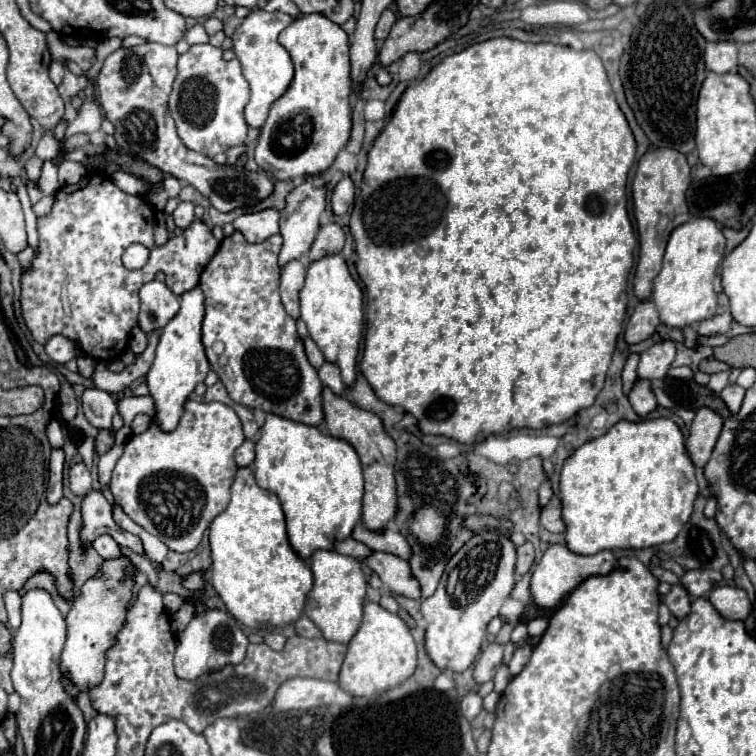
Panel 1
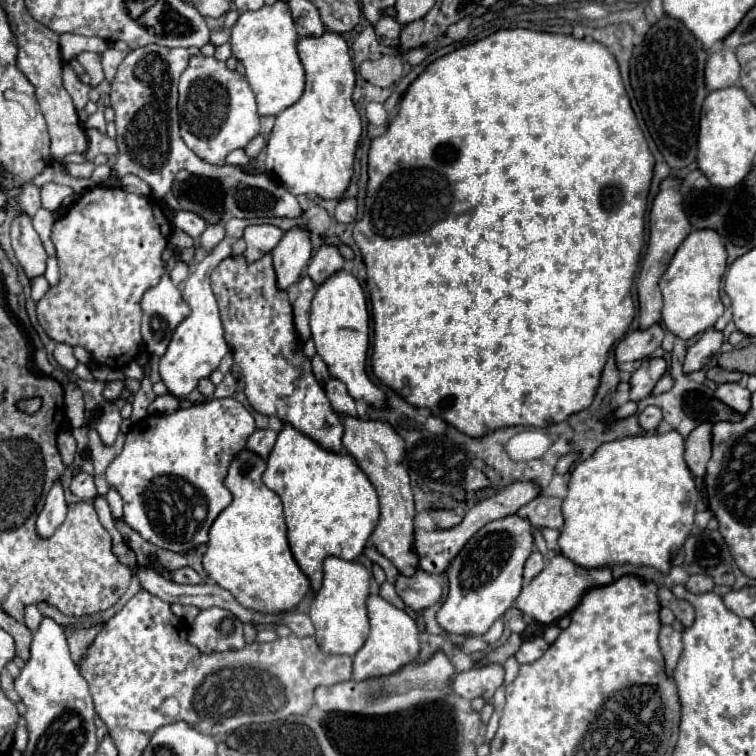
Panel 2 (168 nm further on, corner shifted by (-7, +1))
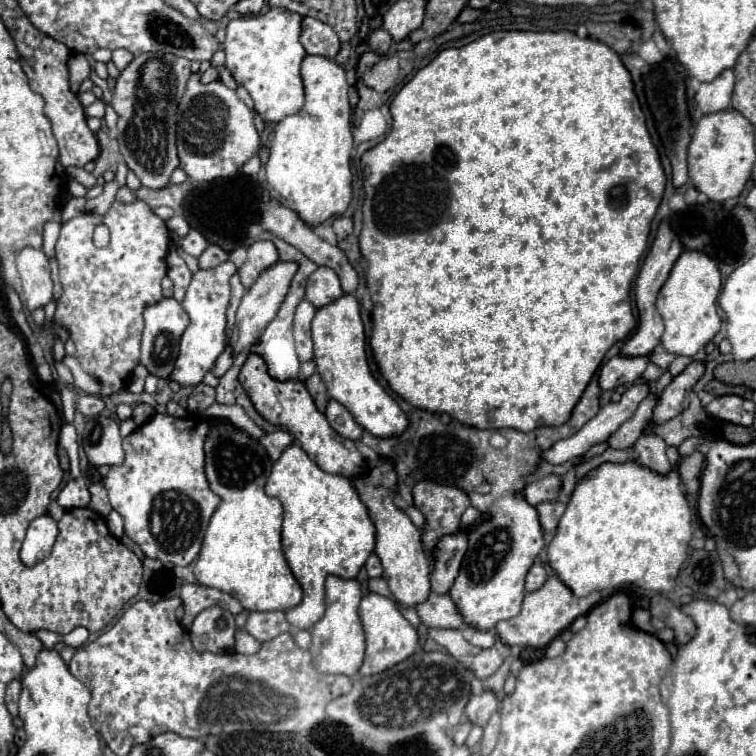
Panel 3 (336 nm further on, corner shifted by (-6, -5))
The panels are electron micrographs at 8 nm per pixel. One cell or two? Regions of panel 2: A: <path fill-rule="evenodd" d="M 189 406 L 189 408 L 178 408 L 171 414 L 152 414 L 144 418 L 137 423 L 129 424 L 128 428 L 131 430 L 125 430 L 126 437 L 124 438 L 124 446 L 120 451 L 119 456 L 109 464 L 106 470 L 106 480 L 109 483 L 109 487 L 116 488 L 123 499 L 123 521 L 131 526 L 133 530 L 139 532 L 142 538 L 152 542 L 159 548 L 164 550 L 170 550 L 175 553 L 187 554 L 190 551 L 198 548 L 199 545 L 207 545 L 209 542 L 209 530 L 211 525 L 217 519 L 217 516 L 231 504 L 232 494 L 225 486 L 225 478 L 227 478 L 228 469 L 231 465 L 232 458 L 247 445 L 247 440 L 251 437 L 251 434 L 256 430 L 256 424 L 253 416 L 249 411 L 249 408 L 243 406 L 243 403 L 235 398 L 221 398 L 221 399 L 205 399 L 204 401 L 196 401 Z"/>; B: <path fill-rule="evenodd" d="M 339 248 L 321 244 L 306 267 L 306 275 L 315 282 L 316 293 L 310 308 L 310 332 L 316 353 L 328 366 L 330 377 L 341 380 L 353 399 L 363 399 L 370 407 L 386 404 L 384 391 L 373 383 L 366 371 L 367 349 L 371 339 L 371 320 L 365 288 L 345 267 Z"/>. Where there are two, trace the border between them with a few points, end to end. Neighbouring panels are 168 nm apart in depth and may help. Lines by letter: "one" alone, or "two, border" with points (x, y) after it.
A: one
B: two, border (344, 268), (337, 269), (316, 285)

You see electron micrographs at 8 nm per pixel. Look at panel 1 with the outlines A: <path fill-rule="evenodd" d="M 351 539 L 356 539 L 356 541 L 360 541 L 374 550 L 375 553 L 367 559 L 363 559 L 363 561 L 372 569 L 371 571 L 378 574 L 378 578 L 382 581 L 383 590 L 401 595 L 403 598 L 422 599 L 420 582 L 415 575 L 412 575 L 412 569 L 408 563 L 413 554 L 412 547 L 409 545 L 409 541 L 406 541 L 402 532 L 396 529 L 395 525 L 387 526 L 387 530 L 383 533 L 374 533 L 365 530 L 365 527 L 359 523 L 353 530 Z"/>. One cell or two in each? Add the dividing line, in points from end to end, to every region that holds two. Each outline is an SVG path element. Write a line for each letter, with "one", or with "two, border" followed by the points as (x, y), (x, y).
A: two, border (375, 552), (391, 552), (407, 561)

